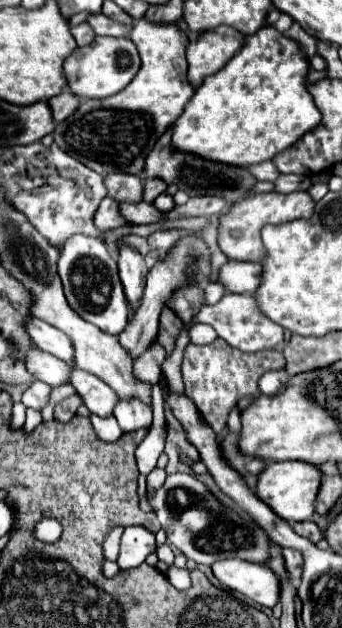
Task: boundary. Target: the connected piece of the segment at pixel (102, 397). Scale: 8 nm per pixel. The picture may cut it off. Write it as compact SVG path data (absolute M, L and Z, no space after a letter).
M68 363L68 365L70 365L70 385L84 399L84 405L100 417L110 417L114 403L118 401L118 395L96 375L82 371L74 363Z

